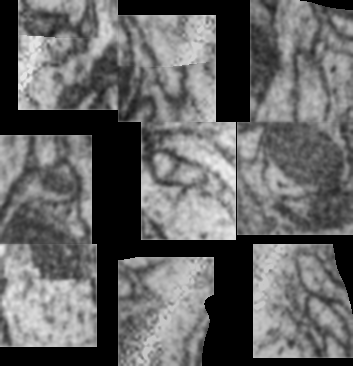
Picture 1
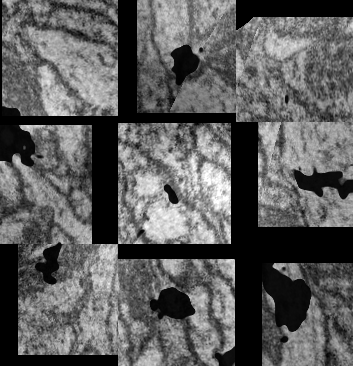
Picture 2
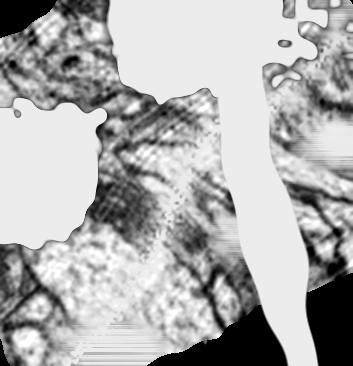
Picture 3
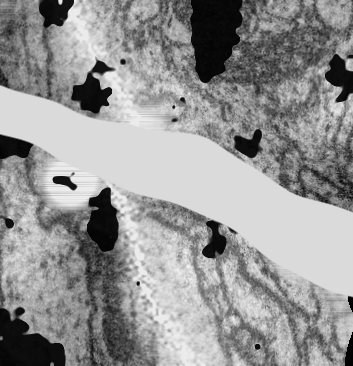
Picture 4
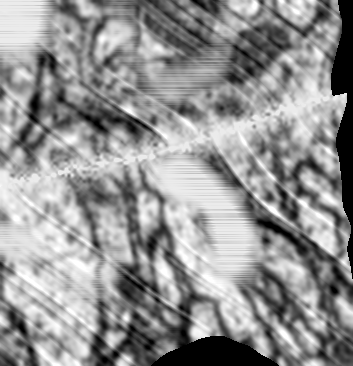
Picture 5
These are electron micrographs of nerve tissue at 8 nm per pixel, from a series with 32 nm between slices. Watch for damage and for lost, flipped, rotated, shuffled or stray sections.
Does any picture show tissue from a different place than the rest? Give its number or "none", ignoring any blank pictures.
none

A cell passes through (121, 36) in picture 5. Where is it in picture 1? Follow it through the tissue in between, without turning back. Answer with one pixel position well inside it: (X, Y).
(244, 146)

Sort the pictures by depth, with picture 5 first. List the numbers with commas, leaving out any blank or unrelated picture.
5, 4, 3, 2, 1

